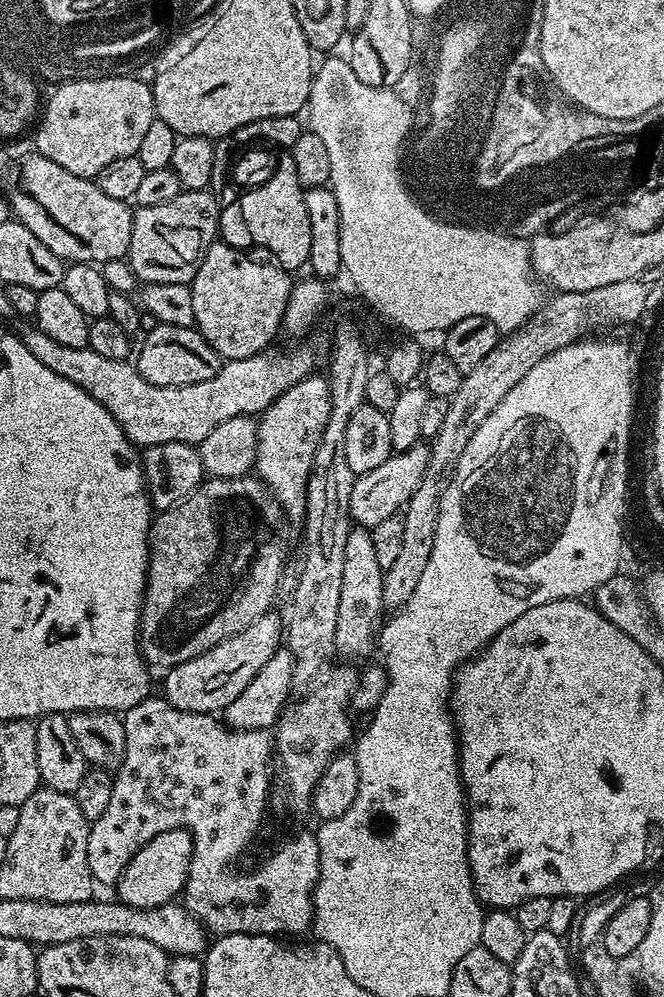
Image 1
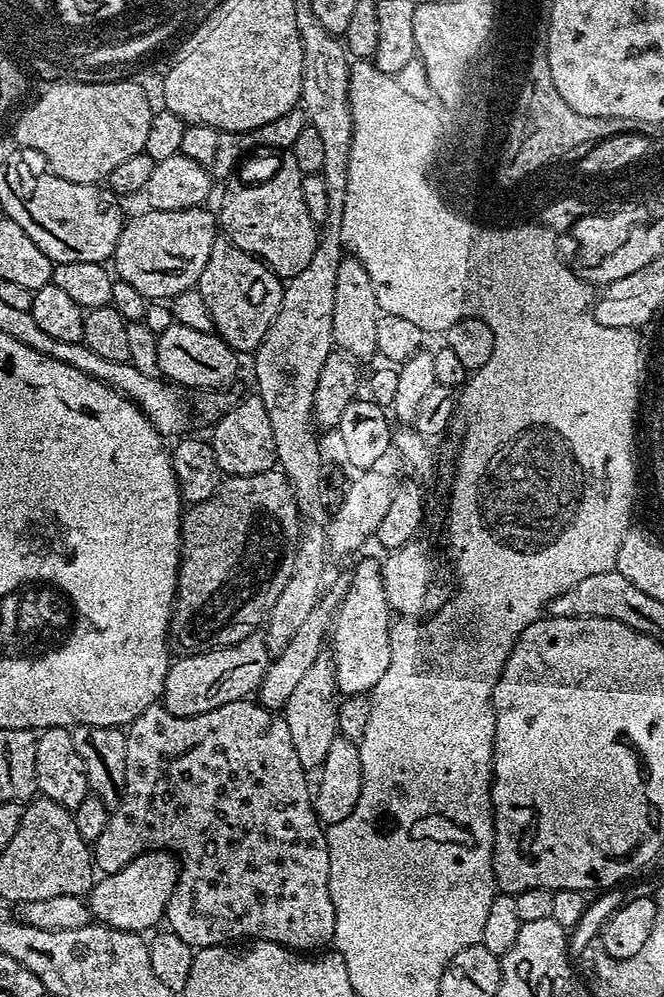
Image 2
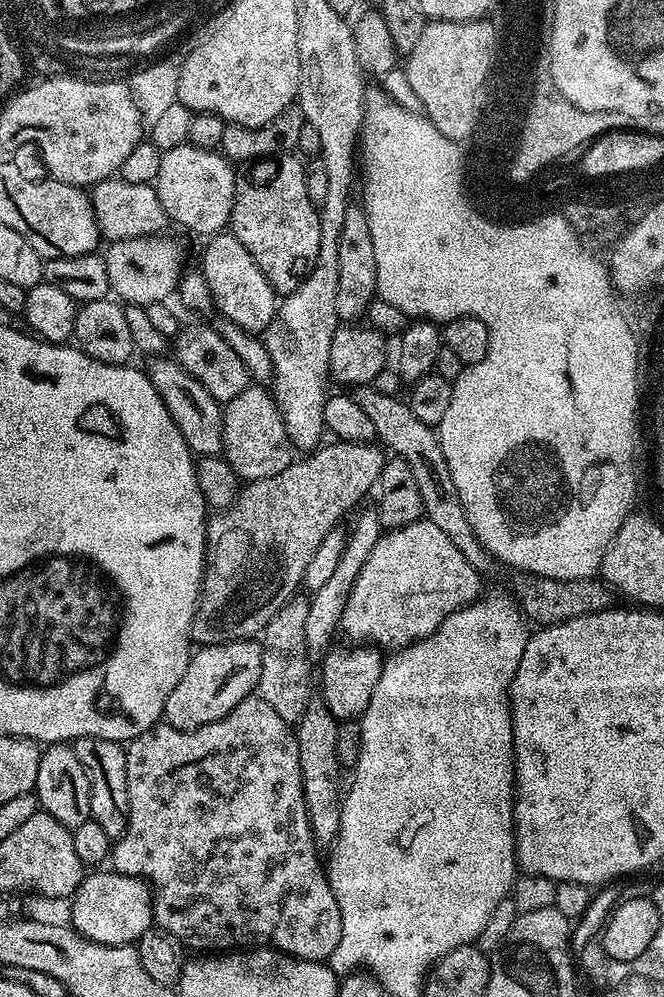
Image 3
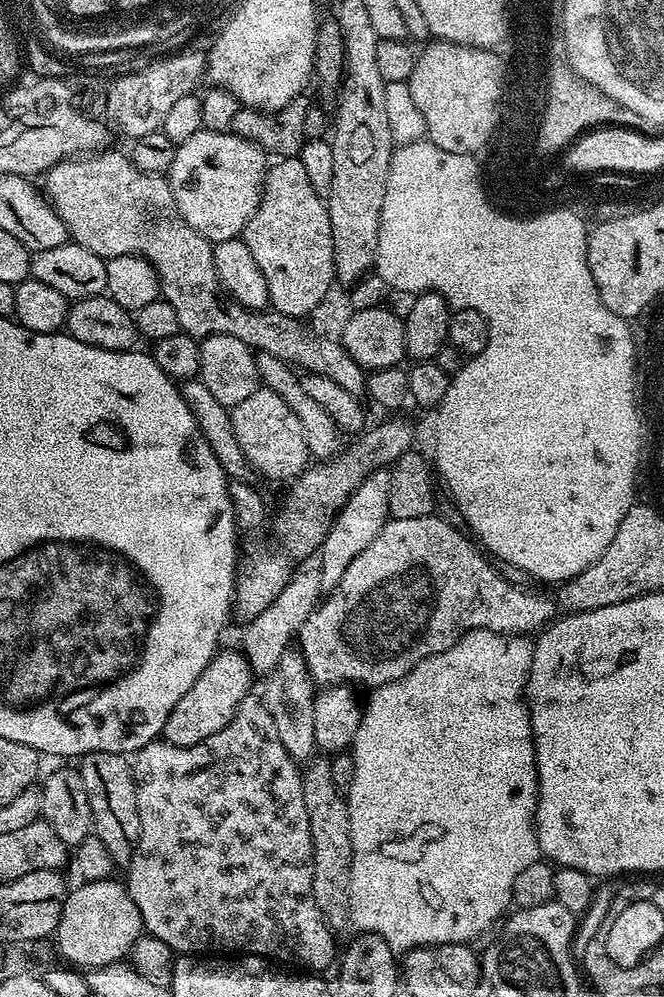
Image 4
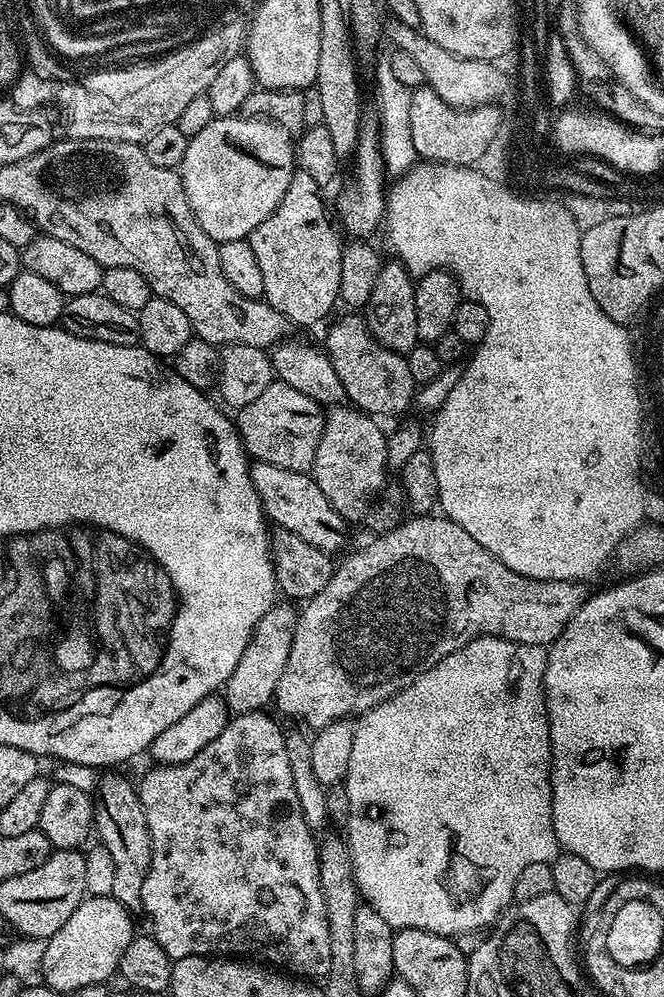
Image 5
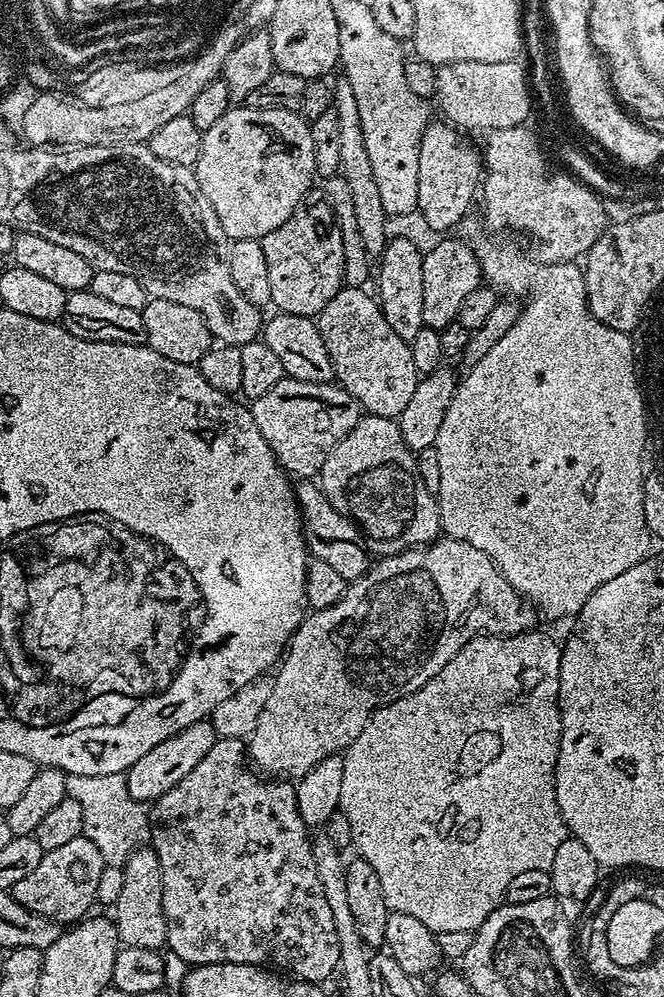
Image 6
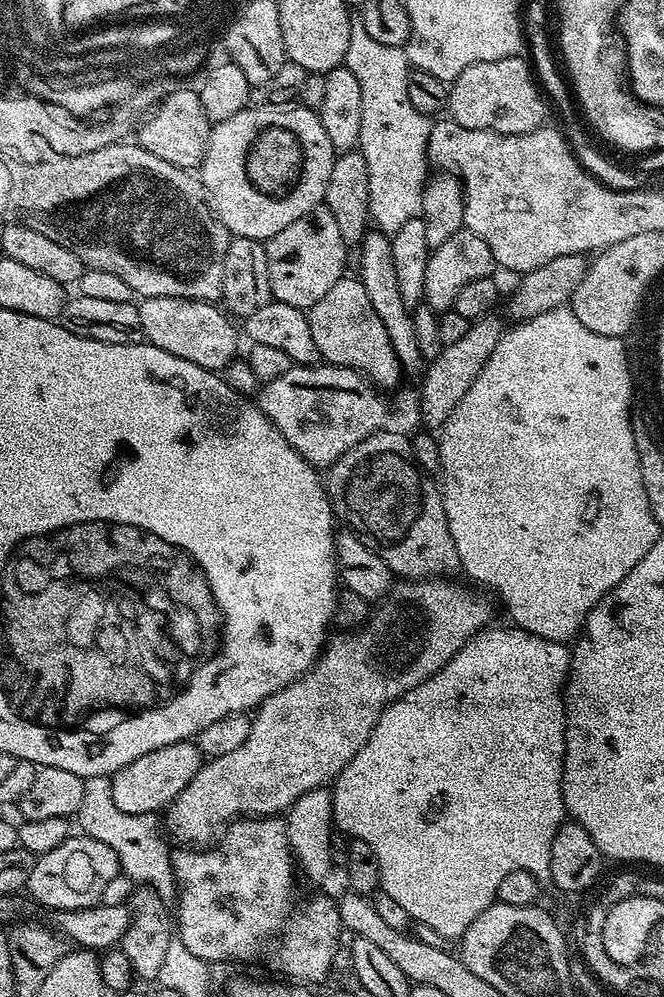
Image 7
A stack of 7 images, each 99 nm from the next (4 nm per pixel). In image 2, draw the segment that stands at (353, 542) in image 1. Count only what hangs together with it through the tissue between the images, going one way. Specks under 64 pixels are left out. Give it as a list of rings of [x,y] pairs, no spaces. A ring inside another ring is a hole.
[[[379,559],[360,560],[352,568],[348,593],[335,605],[330,627],[330,651],[336,671],[336,690],[344,696],[363,696],[378,686],[378,678],[390,666],[390,609]]]

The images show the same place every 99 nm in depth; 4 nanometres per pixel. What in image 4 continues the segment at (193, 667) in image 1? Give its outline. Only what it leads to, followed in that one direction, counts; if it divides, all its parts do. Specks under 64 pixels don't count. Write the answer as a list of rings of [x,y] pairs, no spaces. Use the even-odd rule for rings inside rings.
[[[217,651],[216,656],[202,670],[198,682],[186,690],[186,694],[178,696],[178,706],[170,710],[170,718],[166,718],[162,736],[168,743],[174,746],[194,746],[210,734],[218,734],[222,726],[226,726],[234,718],[238,706],[244,701],[245,696],[249,695],[254,679],[254,673],[248,666],[248,659],[244,657],[243,651],[224,652]]]

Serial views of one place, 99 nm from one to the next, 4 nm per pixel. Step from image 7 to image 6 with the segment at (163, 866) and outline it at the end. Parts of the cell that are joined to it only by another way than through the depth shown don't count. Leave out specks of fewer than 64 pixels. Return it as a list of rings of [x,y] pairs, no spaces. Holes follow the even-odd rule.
[[[123,772],[106,775],[69,773],[65,777],[64,788],[65,793],[74,798],[82,808],[82,834],[94,843],[94,846],[98,846],[107,865],[123,867],[139,845],[140,836],[146,832],[146,808],[143,803],[130,798],[127,775]]]

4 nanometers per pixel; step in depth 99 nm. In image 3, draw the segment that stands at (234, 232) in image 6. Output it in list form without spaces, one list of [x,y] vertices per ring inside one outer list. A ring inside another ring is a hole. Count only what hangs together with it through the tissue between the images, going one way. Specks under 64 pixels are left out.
[[[193,144],[174,146],[174,150],[162,155],[162,166],[158,166],[158,178],[154,187],[158,202],[173,225],[181,224],[203,238],[211,238],[229,227],[232,207],[236,197],[238,179],[233,161],[219,151],[199,148]]]

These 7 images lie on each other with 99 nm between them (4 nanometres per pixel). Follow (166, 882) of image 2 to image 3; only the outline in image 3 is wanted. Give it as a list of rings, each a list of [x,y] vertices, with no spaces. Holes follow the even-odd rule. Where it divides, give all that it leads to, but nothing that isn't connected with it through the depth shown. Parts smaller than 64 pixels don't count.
[[[92,870],[85,875],[84,881],[78,886],[78,890],[70,897],[72,904],[71,927],[75,928],[80,935],[88,940],[93,940],[106,946],[122,946],[123,944],[135,945],[146,934],[148,928],[153,927],[152,920],[152,896],[153,889],[148,881],[139,876],[127,876],[115,870]]]

